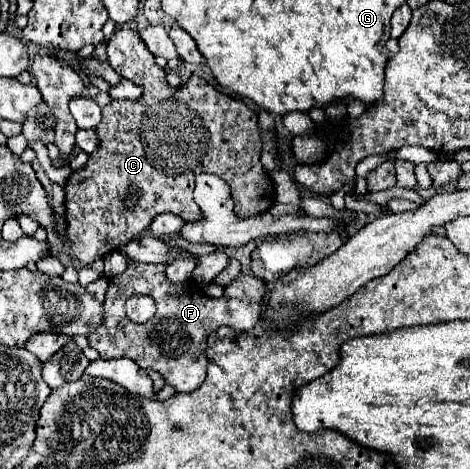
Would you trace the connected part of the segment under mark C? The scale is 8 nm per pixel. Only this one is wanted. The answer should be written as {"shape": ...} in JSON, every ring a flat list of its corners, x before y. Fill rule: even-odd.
{"shape":[[121,28,111,36,111,40,107,42,107,60,119,76,141,86,143,94,135,102,113,100,102,109,101,122,93,128,99,138,97,152,89,156,87,164,81,170,73,172,67,178,65,236,71,244,69,258,73,262,93,264,97,258,103,258,105,254,117,250,119,244,127,244,127,240,139,236,157,214,171,212,181,216,183,220,199,220,203,214,193,202,193,178,201,172,215,174,229,184,237,218,251,218,269,210,269,206,275,202,275,190,271,176,263,170,259,162,261,134,257,126,257,112,247,108,241,100,221,94,203,78,197,78,195,75,189,78,189,86,177,90,171,88,165,80,165,70,155,64,155,56,147,48,143,48,143,40,139,40,139,34,131,28],[129,188,137,188,141,192,141,200,133,210,123,204,125,192]]}

